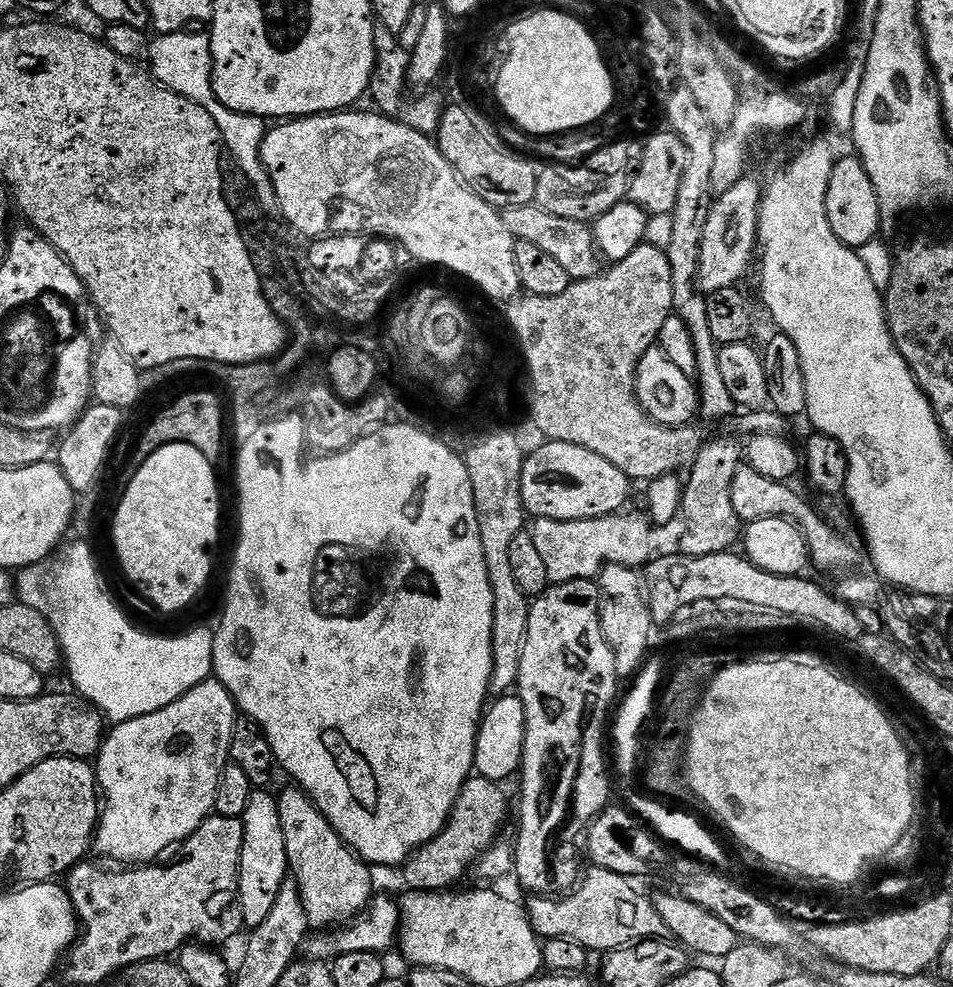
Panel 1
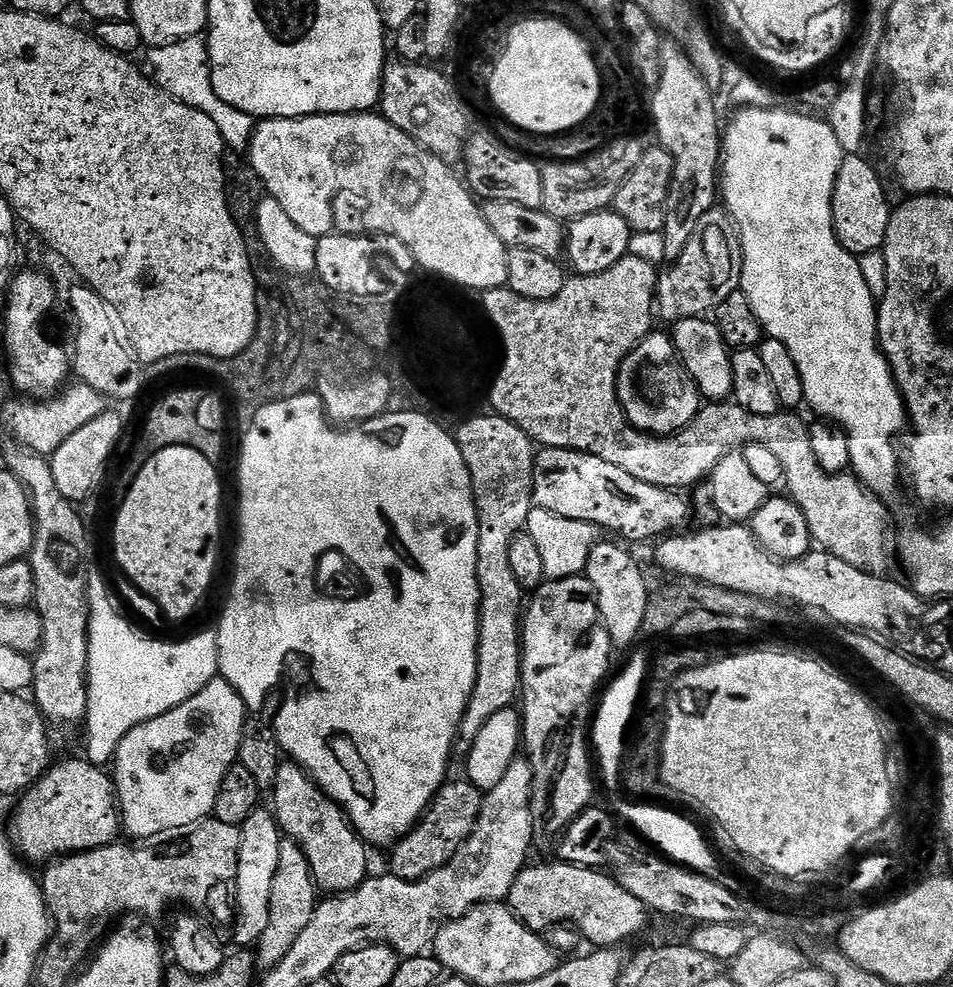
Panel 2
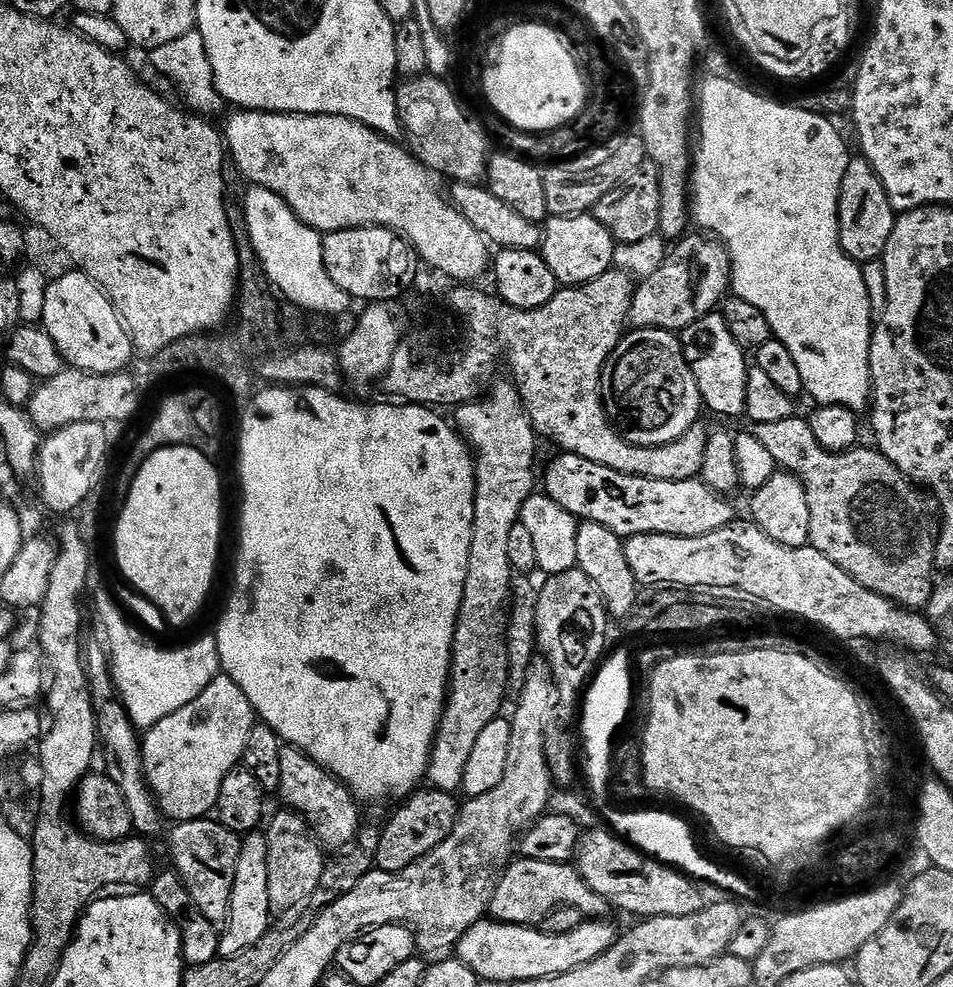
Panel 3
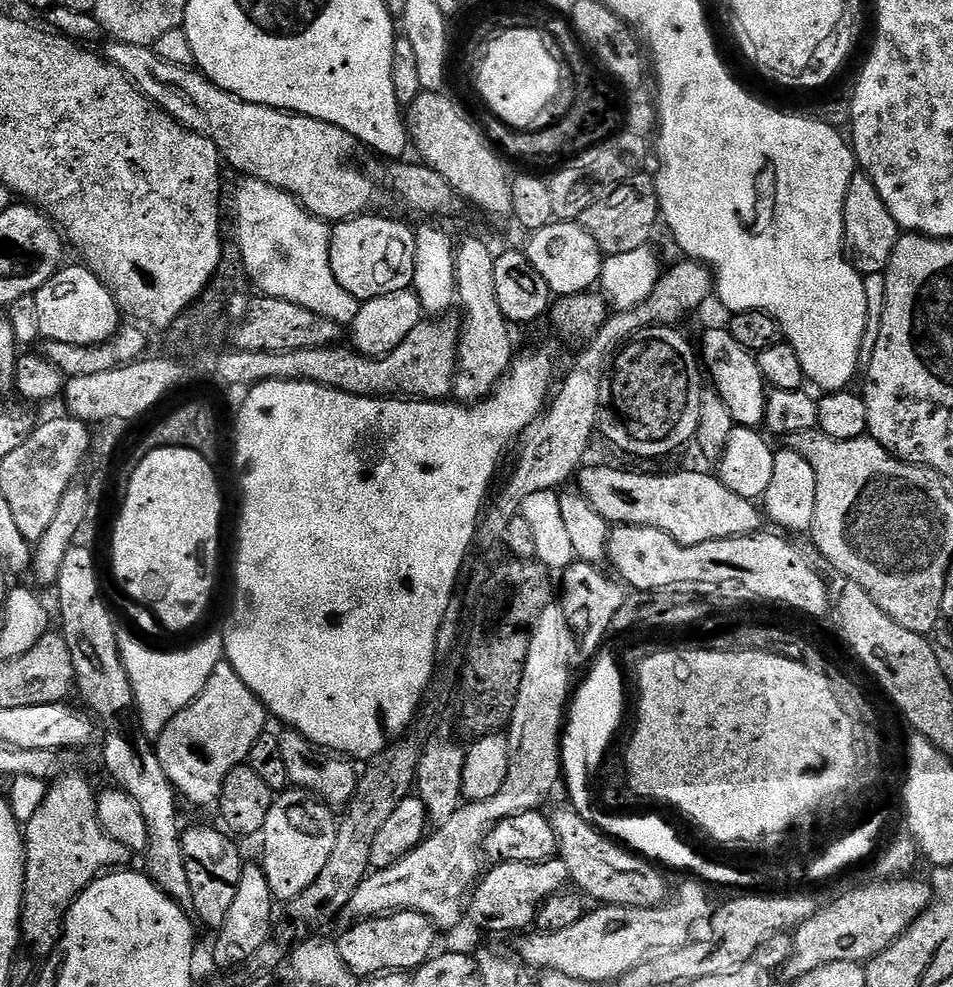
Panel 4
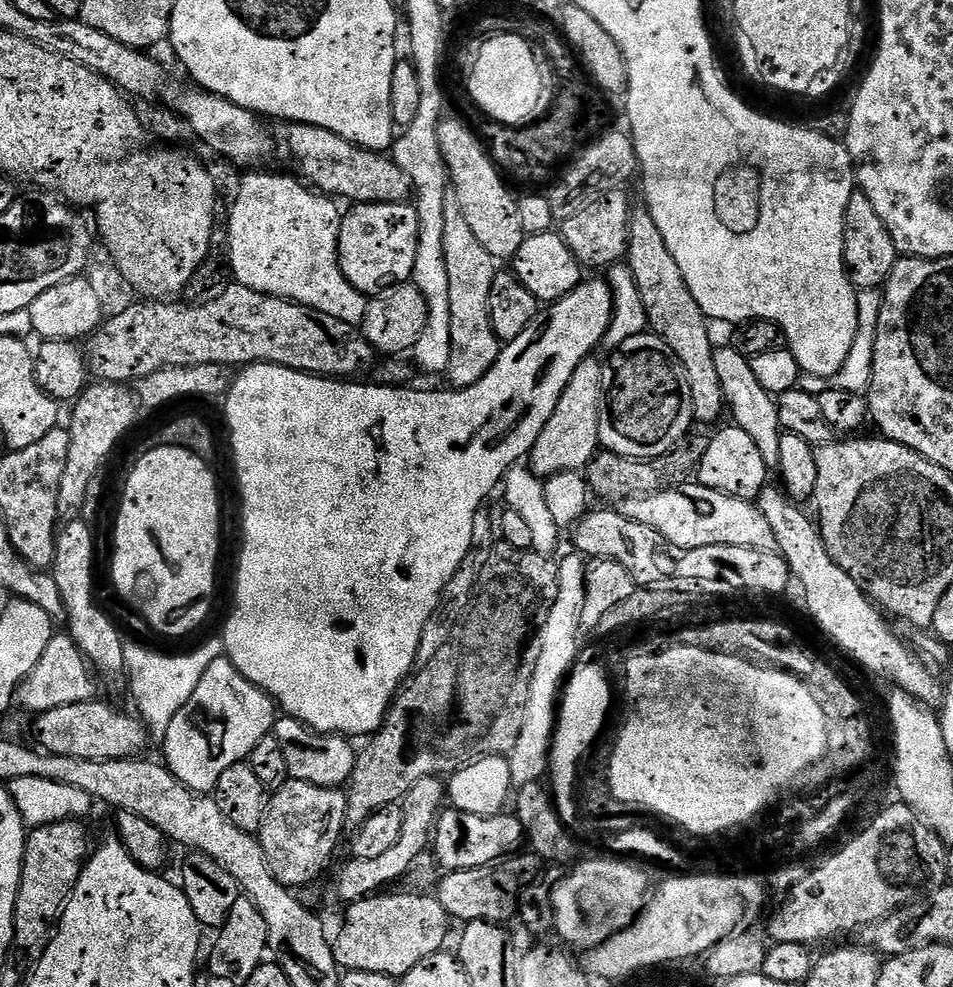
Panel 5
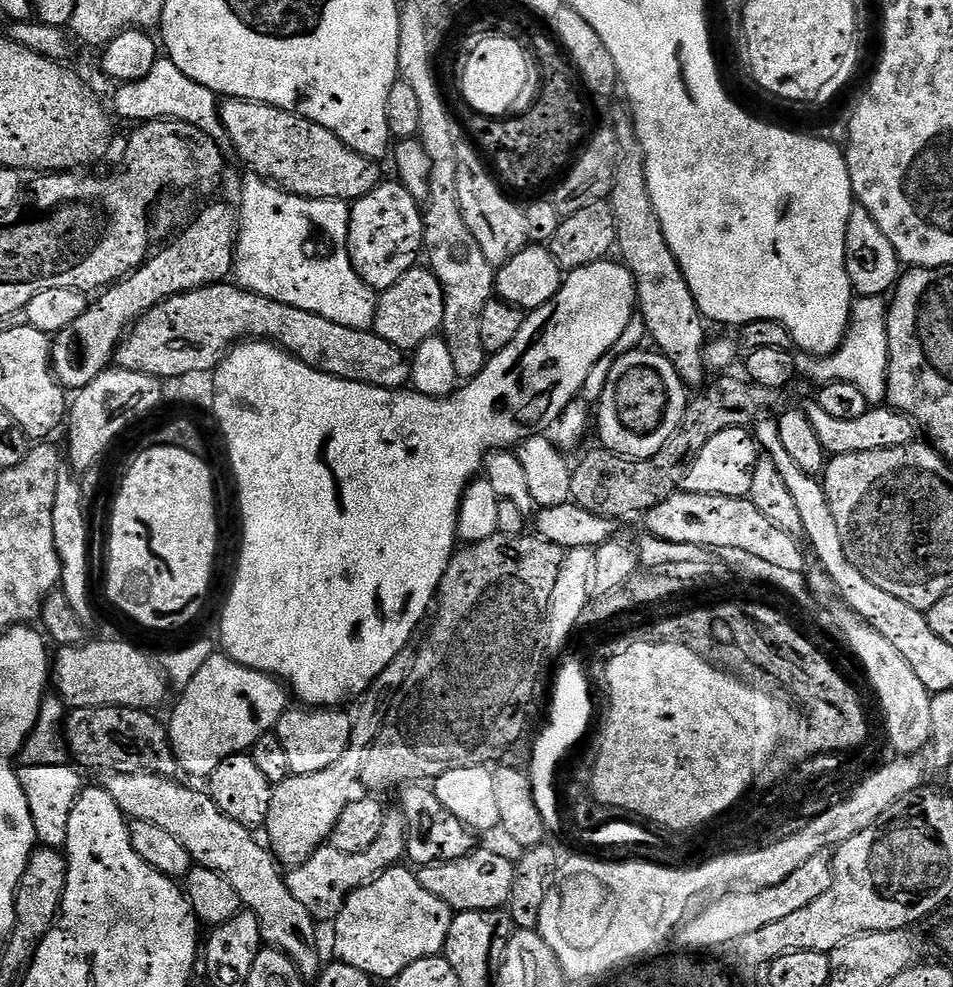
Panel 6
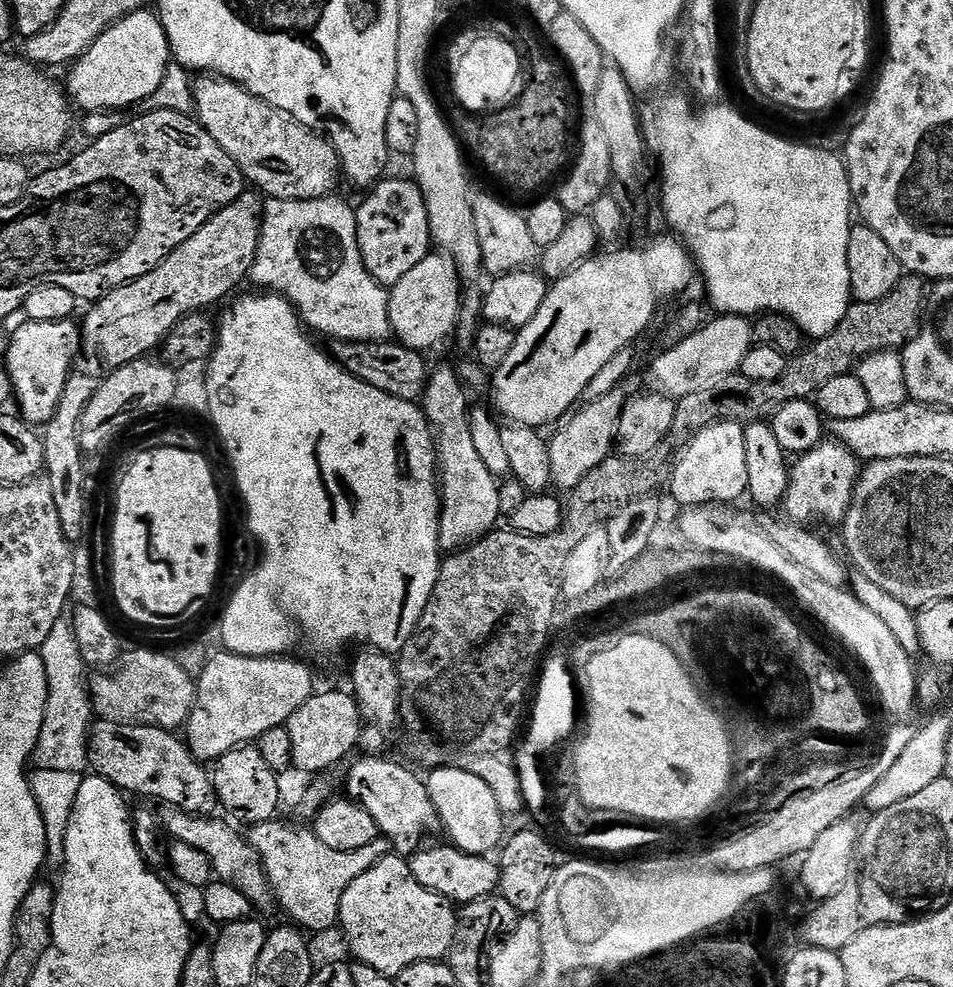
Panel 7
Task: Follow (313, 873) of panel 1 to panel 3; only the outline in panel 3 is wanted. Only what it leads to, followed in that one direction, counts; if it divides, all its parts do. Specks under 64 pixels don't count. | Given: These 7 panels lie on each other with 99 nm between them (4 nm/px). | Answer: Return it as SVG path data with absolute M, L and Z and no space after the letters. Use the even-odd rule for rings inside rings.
M285 746L278 767L282 769L279 799L284 799L291 811L304 815L306 822L312 827L312 833L320 839L321 845L329 853L340 854L351 848L356 843L362 821L361 805L349 788L337 776L330 775L325 768L313 762L301 748Z

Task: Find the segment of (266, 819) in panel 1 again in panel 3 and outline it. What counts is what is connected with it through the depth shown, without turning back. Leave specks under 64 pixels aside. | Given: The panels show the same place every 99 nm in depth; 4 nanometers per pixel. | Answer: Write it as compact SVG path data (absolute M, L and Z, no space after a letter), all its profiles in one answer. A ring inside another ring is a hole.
M257 830L247 833L240 842L238 870L234 870L234 890L230 898L230 918L220 933L220 956L237 956L250 950L269 932L273 924L268 838L263 831Z

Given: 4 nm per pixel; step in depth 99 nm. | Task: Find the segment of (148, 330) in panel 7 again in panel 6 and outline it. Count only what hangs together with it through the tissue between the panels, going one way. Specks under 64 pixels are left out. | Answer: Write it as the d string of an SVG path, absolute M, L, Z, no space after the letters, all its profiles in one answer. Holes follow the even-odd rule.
M228 204L201 207L194 219L160 253L148 259L115 286L101 291L97 300L70 326L55 333L52 340L52 373L68 390L85 388L113 363L116 348L135 321L171 296L227 281L236 263L236 237L240 230L238 212Z

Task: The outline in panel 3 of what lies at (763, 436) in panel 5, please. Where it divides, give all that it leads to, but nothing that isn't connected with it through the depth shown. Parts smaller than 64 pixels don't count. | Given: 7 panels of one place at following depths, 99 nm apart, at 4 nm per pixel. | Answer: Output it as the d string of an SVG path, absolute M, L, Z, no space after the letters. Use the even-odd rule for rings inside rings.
M711 314L698 318L688 328L679 333L680 345L684 347L686 362L698 382L703 407L716 416L745 415L746 378L750 367L749 357L743 348L734 342L730 330L726 330L723 315Z

